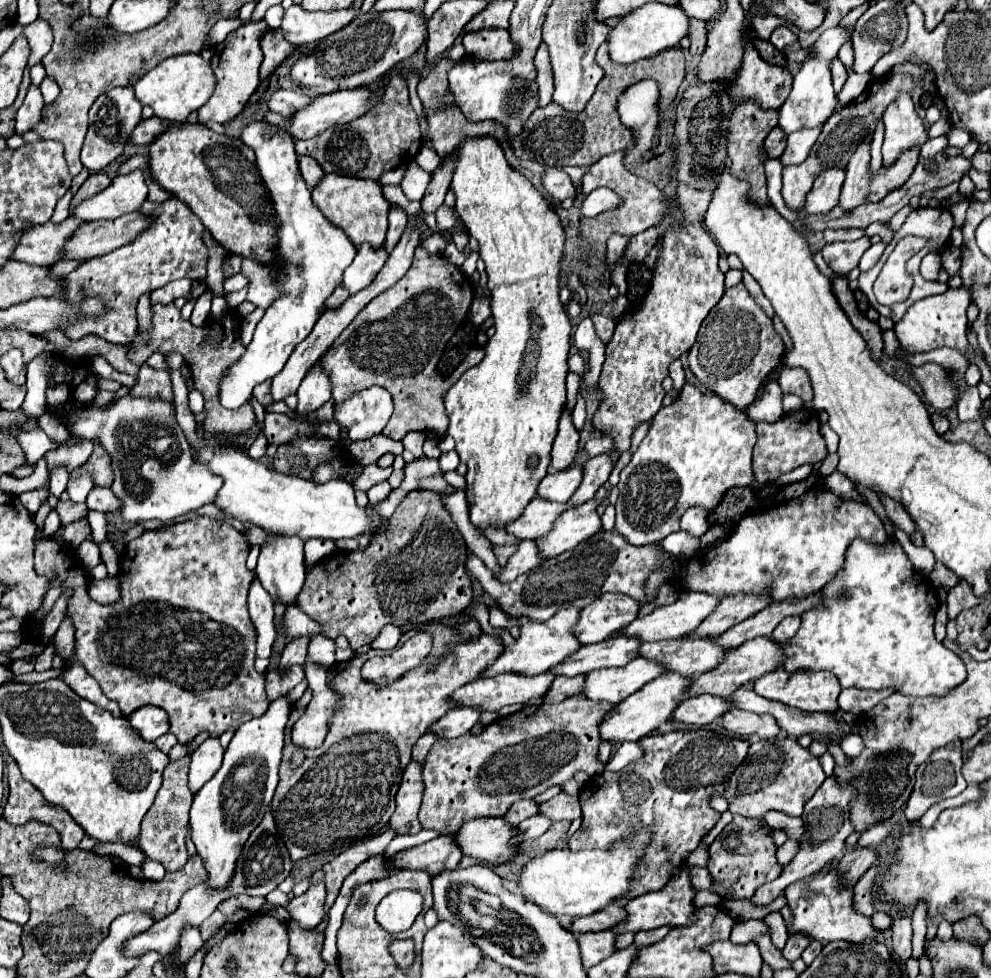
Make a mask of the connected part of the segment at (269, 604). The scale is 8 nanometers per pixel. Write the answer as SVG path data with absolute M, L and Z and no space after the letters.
M255 580L251 590L249 590L249 616L257 632L257 656L259 658L269 658L271 656L271 646L275 642L275 614L273 614L273 600L269 594L265 594L265 588L259 586Z

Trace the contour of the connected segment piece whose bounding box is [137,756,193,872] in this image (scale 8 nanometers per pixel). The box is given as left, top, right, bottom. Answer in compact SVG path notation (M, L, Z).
M185 756L177 762L169 762L167 768L163 770L163 786L157 792L157 798L149 812L143 818L143 828L141 828L141 838L137 840L143 852L161 862L167 872L175 872L181 866L185 866L189 854L185 848L185 836L187 836L187 822L189 822L189 808L193 802L193 796L189 794L187 788L187 772L189 772L189 762L191 758Z

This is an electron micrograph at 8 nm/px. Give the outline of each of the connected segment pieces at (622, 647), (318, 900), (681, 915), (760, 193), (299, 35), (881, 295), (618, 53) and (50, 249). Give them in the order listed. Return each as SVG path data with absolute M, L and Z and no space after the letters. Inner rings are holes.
M611 638L597 644L581 646L575 654L561 660L559 664L551 666L549 672L555 676L579 676L589 674L591 670L603 670L613 666L625 666L633 658L637 658L637 648L641 642L637 638ZM605 644L605 646L603 646Z
M317 870L313 874L313 884L311 888L299 896L293 898L287 906L287 912L295 922L301 924L301 928L315 928L325 920L325 882L323 882L323 872Z
M685 866L683 872L681 872L681 876L679 878L673 878L665 888L661 888L657 892L649 892L649 894L643 894L643 896L633 898L625 906L627 918L625 918L625 922L619 922L615 926L615 934L637 932L637 930L653 930L653 928L659 928L659 926L669 926L669 928L687 926L695 918L693 896L695 896L695 890L693 890L693 886L689 882L689 866ZM637 922L639 922L639 928L637 928Z
M743 100L735 106L735 110L731 112L731 124L727 126L727 152L729 152L729 158L733 160L731 164L731 170L739 176L739 178L745 178L751 182L751 198L753 202L757 204L767 204L769 198L767 198L767 182L765 182L765 168L763 168L763 140L767 138L767 134L777 126L777 112L779 110L765 110L765 108L759 108L757 102L753 100Z
M291 6L285 10L281 32L287 42L291 44L311 44L317 42L337 30L341 26L347 26L357 12L353 8L345 10L333 10L333 12L307 12L301 10L301 6Z
M913 236L909 240L909 244L895 246L874 283L874 294L881 304L897 304L909 297L913 278L907 274L905 264L921 250L921 246L925 246L923 238Z
M645 4L629 14L625 14L617 26L611 28L607 36L609 44L609 58L619 64L631 64L643 58L651 58L653 54L659 54L661 50L673 48L679 44L683 36L689 32L689 18L685 12L681 12L679 6L667 6L667 4Z
M67 218L61 224L47 222L45 226L33 226L21 236L11 260L37 266L53 264L61 256L59 250L65 244L65 238L69 238L69 232L73 232L79 224L81 222L75 218Z

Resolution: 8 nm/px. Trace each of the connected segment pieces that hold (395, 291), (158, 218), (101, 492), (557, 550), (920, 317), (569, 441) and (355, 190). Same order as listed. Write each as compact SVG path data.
M417 246L413 264L405 278L401 278L395 286L379 294L373 302L369 302L357 318L341 332L337 342L321 356L319 364L331 380L333 400L341 402L351 392L383 386L389 390L395 402L395 412L391 422L383 428L383 434L391 440L401 440L409 432L425 432L431 436L445 436L449 418L445 410L445 394L459 380L459 376L471 366L479 364L483 358L483 348L477 342L475 326L469 320L469 306L473 302L473 286L467 276L453 266L445 256L429 254L425 248Z
M169 198L161 204L145 200L139 212L151 218L151 226L145 232L141 232L127 246L121 246L105 256L85 260L79 268L65 276L65 300L73 306L79 306L87 298L101 298L105 302L103 316L81 316L77 322L63 330L69 340L79 340L87 334L95 334L107 342L127 346L127 342L137 334L135 308L141 294L145 294L147 290L163 288L165 284L179 278L203 280L207 276L207 248L201 238L203 224L185 202L181 202L179 198Z
M93 488L87 496L87 508L99 512L119 512L123 502L109 488Z
M604 487L585 506L567 508L565 512L561 512L559 518L553 522L553 528L545 536L535 538L535 546L545 560L575 548L579 542L591 538L601 530L596 500L609 501Z
M965 286L949 288L947 292L943 292L939 296L929 296L929 298L923 298L919 302L915 302L893 328L901 348L909 354L917 354L917 352L929 352L929 350L947 346L947 348L955 348L963 356L967 356L967 348L969 348L967 336L957 336L957 332L967 330L969 320L967 320L965 310L971 302L973 302L971 300L971 290L967 290Z
M563 412L561 420L559 420L559 434L557 434L557 438L553 442L553 450L551 450L553 470L557 470L557 472L567 470L573 464L577 450L579 450L579 432L575 430L571 416L567 412Z
M325 174L323 182L313 188L313 202L319 206L323 216L337 228L341 228L347 238L359 246L361 242L369 242L373 248L381 248L387 234L387 216L391 204L385 200L381 192L381 184L377 180L361 180L337 174Z

